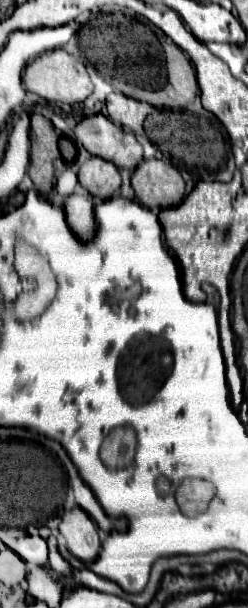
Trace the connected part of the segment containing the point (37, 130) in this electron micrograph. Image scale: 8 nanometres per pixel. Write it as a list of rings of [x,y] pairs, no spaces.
[[[35,114],[31,118],[31,164],[29,164],[29,176],[39,190],[39,194],[47,196],[53,188],[53,156],[59,156],[57,148],[57,132],[53,124],[43,118],[41,114]]]

